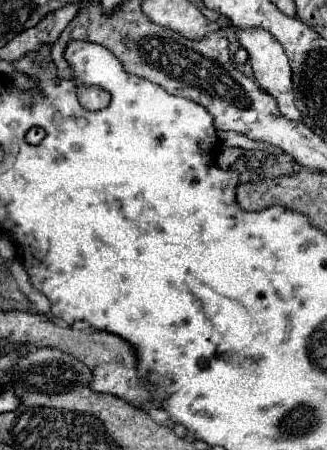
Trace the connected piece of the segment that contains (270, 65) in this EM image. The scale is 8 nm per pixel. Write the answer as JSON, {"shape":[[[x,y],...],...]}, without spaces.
{"shape":[[[238,30],[238,42],[240,46],[248,52],[250,56],[250,64],[254,70],[254,76],[260,84],[262,90],[266,90],[270,96],[276,98],[280,112],[286,118],[292,120],[300,120],[298,108],[294,106],[294,90],[292,90],[292,68],[290,68],[290,60],[286,58],[286,52],[282,50],[282,44],[276,42],[266,30]]]}

